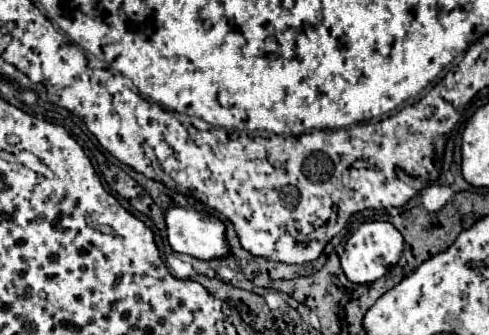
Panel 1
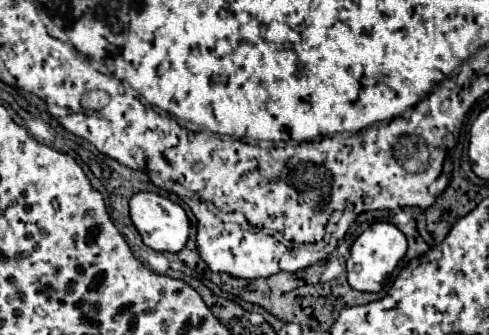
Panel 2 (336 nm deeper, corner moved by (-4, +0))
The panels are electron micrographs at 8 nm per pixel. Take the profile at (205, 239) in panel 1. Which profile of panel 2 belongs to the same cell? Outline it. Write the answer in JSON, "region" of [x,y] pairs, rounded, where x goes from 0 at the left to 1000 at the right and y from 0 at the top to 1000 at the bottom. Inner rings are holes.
{"region":[[[282,573],[266,591],[262,615],[266,615],[270,669],[286,693],[299,734],[307,734],[319,752],[352,752],[352,758],[376,740],[384,716],[384,693],[389,693],[389,657],[368,609],[315,573]]]}

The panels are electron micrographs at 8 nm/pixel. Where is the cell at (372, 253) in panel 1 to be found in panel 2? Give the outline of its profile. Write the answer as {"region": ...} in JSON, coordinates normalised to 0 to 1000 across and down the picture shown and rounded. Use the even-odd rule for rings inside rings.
{"region":[[[769,663],[753,675],[720,728],[720,758],[712,770],[712,842],[724,866],[736,872],[777,872],[785,842],[798,830],[814,782],[830,758],[830,704],[793,663]]]}

